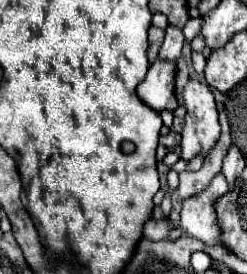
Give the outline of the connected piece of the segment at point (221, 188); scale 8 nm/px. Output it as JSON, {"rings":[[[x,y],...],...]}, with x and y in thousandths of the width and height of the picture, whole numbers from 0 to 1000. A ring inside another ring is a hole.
{"rings":[[[874,642],[850,679],[745,730],[729,825],[745,832],[745,854],[794,861],[842,898],[874,898],[891,883],[891,825],[874,796],[874,730],[923,701],[923,664],[907,664],[907,642]]]}

